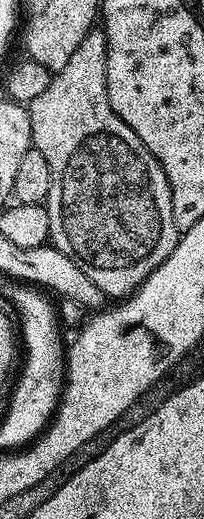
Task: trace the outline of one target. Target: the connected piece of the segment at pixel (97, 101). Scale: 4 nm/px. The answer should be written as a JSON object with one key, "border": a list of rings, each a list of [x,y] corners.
{"border":[[[92,28],[85,36],[85,40],[81,40],[81,44],[77,44],[77,52],[73,52],[73,56],[69,56],[69,64],[65,64],[65,68],[54,71],[49,88],[45,88],[45,92],[41,92],[41,96],[37,96],[37,100],[30,102],[29,113],[31,115],[32,147],[39,150],[41,156],[45,156],[51,172],[51,187],[45,203],[49,212],[50,245],[56,246],[58,250],[65,252],[65,256],[72,258],[77,264],[77,268],[81,268],[81,272],[85,272],[85,276],[89,276],[89,280],[93,280],[93,284],[97,284],[97,288],[101,288],[101,292],[108,299],[122,300],[128,294],[134,294],[139,289],[139,285],[171,255],[173,248],[179,242],[181,232],[173,220],[171,189],[161,164],[153,156],[153,152],[149,152],[149,148],[145,148],[145,144],[141,144],[141,136],[137,136],[137,132],[133,132],[133,128],[129,128],[129,124],[125,124],[125,120],[121,120],[121,116],[117,116],[117,112],[113,112],[113,104],[109,104],[107,34],[104,30]]]}

